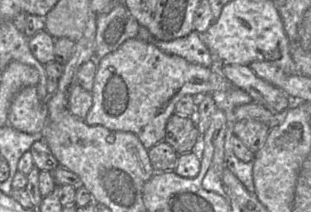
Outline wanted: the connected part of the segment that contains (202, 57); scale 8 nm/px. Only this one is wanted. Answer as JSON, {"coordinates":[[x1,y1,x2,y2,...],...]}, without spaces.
{"coordinates":[[139,28,137,38,155,45,167,54,180,56,190,63,211,67,214,62,214,56,209,51,202,35,193,30,184,37,161,41,156,39,149,31]]}

